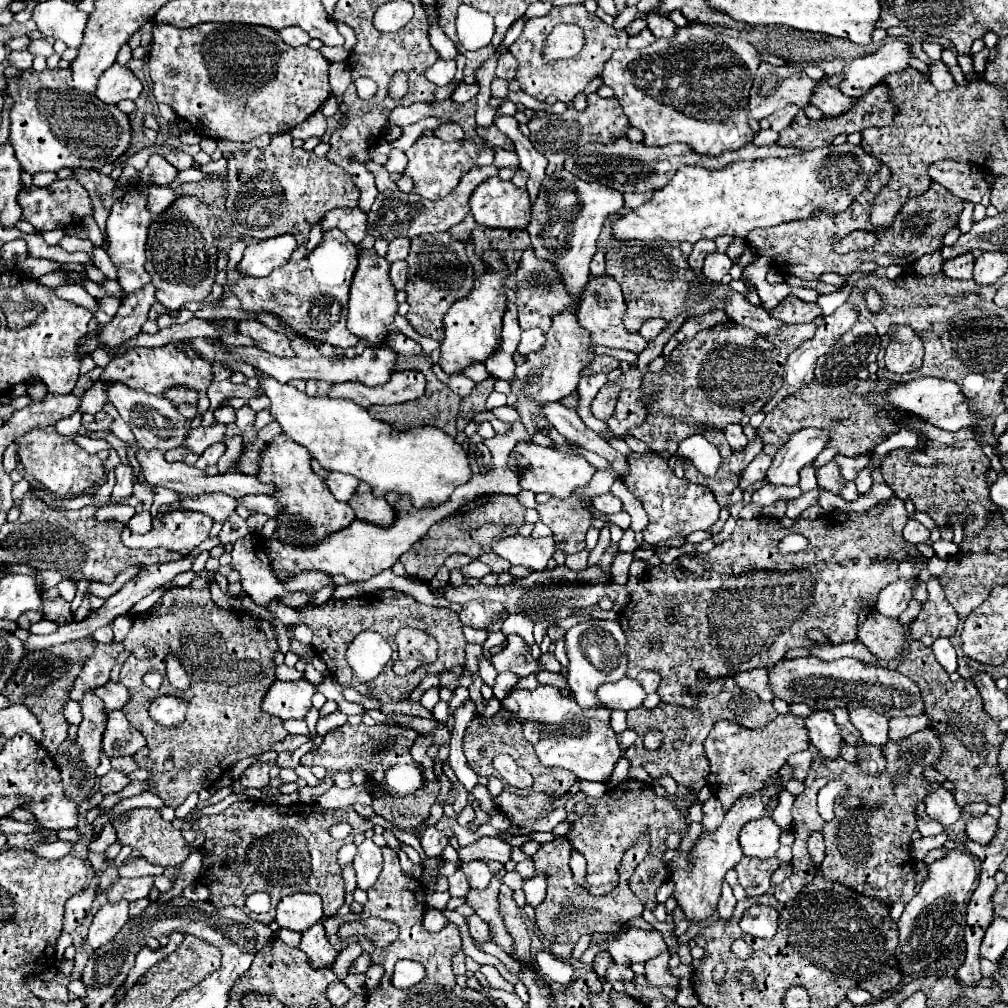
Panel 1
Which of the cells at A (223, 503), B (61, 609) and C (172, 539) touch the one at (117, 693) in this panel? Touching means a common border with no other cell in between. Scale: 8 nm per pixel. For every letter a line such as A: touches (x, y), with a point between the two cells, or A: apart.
A: apart
B: apart
C: apart

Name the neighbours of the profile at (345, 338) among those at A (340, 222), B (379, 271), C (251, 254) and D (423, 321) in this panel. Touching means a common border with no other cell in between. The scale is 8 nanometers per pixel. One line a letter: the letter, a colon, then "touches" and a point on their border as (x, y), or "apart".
A: touches (342, 232)
B: touches (348, 300)
C: touches (261, 276)
D: apart

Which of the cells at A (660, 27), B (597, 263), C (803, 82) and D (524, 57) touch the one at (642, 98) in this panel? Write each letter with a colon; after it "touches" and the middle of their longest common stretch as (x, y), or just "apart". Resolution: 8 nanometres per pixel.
A: touches (671, 38)
B: apart
C: touches (750, 89)
D: touches (608, 59)

